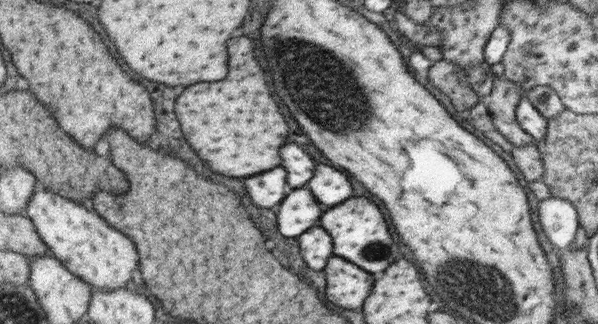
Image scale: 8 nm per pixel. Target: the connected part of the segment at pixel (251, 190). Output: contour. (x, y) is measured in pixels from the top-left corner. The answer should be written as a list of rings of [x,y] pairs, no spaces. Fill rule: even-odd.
[[[276,168],[276,170],[268,170],[268,174],[262,174],[262,178],[260,174],[246,178],[246,190],[252,202],[262,208],[272,208],[280,204],[286,198],[286,194],[294,190],[286,182],[286,174],[288,172],[284,168]]]

